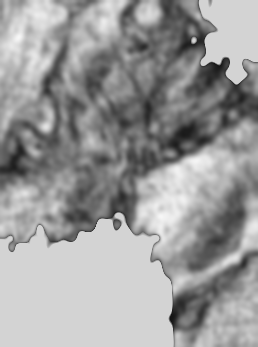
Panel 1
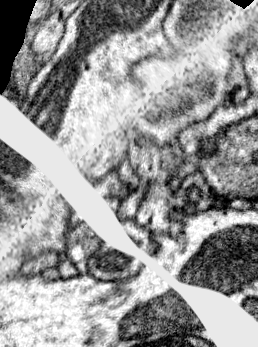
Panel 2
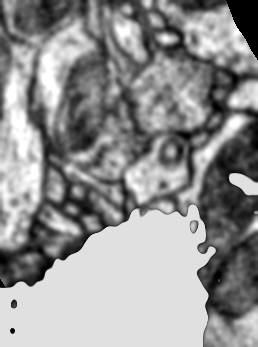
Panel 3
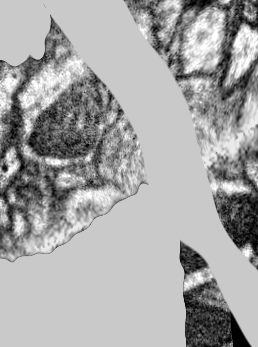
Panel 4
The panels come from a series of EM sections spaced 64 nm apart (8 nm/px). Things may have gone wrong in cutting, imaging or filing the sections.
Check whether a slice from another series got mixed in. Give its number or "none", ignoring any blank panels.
none

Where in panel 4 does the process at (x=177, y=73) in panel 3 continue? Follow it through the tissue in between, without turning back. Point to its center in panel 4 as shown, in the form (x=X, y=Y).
(x=134, y=153)

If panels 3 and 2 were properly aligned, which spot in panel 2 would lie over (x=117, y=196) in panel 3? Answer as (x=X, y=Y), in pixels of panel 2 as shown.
(x=127, y=184)

